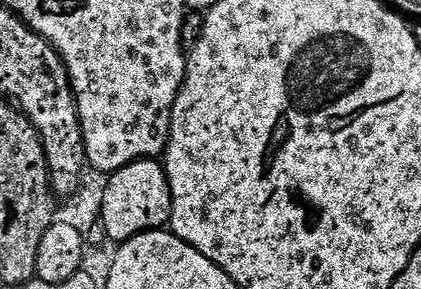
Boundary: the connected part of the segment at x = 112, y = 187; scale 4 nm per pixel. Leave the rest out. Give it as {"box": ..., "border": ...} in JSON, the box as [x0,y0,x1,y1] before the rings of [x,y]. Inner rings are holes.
{"box":[99,159,170,245],"border":[[[140,159],[108,176],[105,192],[102,195],[99,227],[105,230],[107,238],[114,239],[114,244],[120,245],[131,237],[142,235],[145,231],[164,228],[169,219],[170,206],[169,182],[165,179],[164,166],[157,159]]]}

